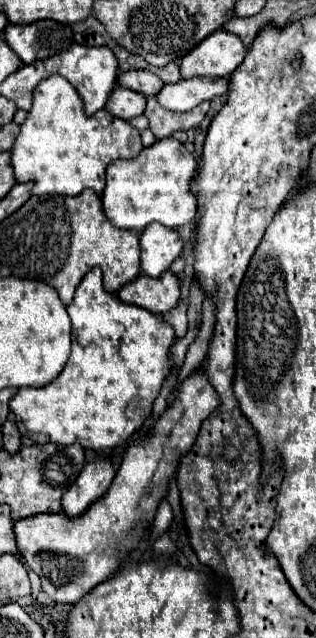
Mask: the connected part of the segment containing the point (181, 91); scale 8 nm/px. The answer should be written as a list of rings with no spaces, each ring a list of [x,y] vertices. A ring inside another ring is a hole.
[[[181,79],[177,83],[165,83],[155,99],[169,111],[189,111],[223,93],[227,93],[227,79]]]

